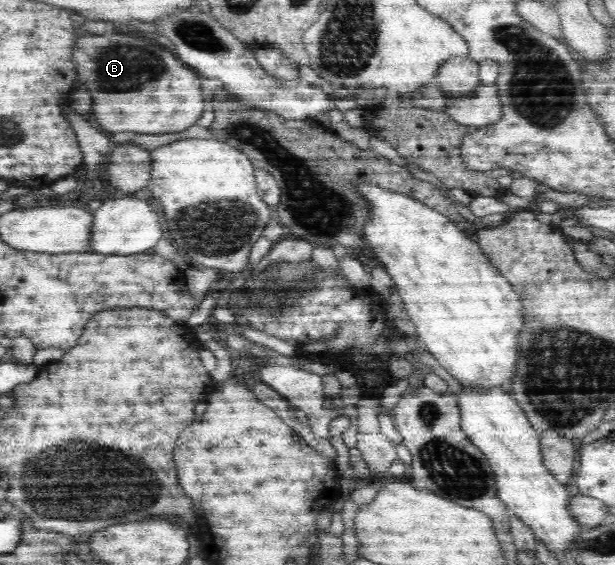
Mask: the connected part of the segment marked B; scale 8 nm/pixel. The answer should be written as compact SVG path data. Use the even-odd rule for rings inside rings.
M124 34L84 36L78 38L74 62L78 66L80 84L94 98L94 116L102 132L140 132L140 134L178 133L197 126L202 113L207 109L202 98L202 86L196 72L186 68L174 54L154 46L150 40L132 38Z

